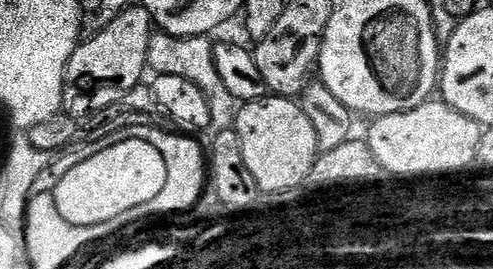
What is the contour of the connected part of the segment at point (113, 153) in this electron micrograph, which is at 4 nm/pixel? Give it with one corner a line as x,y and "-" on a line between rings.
146,141
120,142
119,145
109,146
95,157
88,158
88,162
74,165
68,174
56,185
52,193
56,202
56,210
60,210
60,218
64,222
72,222
72,226
96,226
96,222
108,222
111,218
120,218
124,210
132,210
132,206
144,206
164,190
168,170
163,149
157,143

